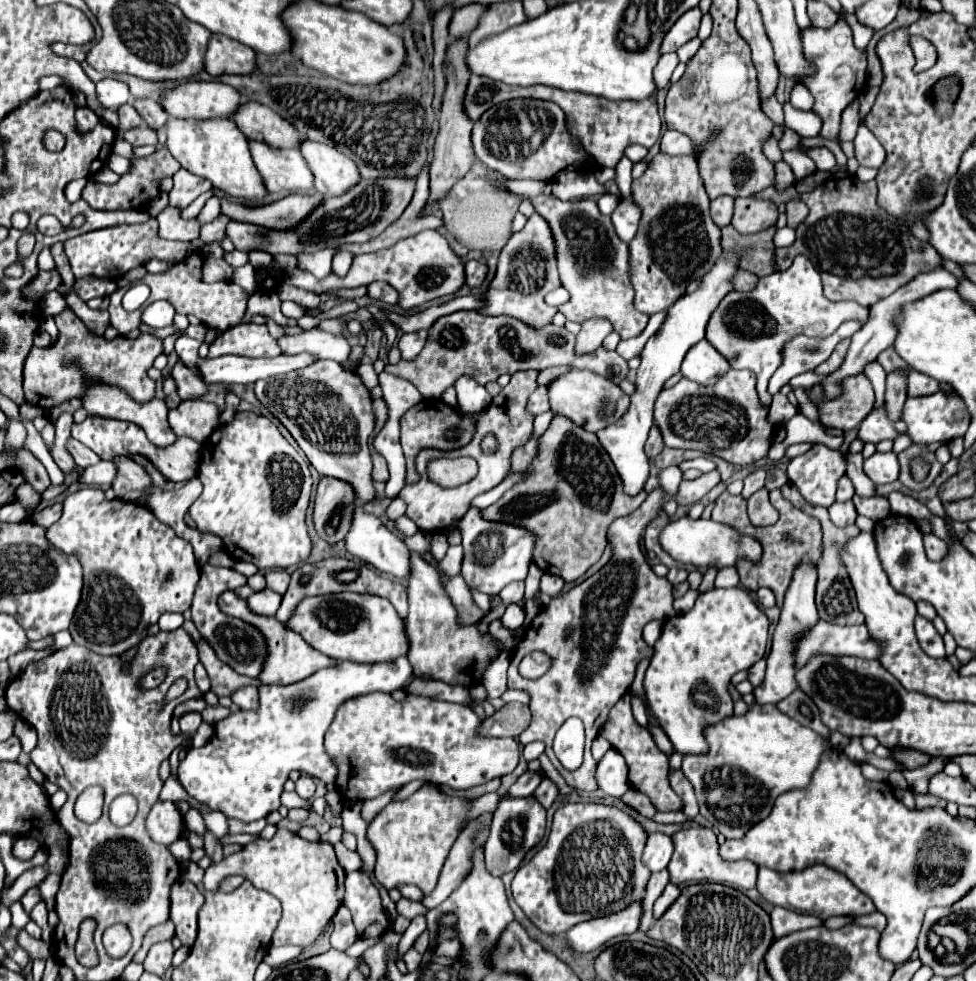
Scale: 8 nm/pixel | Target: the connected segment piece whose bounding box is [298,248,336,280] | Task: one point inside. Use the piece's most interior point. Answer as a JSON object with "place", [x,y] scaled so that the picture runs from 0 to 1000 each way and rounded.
{"place":[327,269]}

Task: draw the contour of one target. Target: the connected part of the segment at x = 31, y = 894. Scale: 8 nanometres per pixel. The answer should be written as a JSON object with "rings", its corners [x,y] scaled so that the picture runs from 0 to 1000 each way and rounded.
{"rings":[[[31,905],[23,915],[20,915],[20,919],[23,919],[23,924],[25,924],[25,928],[31,932],[31,928],[35,926],[35,922],[37,919],[41,919],[43,915],[41,915],[41,911],[39,911],[39,907],[37,905]]]}

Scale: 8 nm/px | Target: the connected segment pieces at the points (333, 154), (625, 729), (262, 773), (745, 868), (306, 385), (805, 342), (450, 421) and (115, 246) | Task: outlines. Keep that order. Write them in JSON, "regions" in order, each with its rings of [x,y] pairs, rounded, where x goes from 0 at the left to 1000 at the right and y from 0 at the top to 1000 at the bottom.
{"regions":[[[[311,143],[307,155],[314,165],[318,165],[318,173],[322,173],[324,179],[322,192],[330,200],[350,200],[371,183],[363,163],[340,149]]],[[[639,707],[633,718],[627,722],[623,736],[617,740],[617,750],[631,760],[631,765],[637,767],[637,771],[641,773],[643,779],[643,793],[648,803],[660,807],[674,826],[682,828],[682,826],[697,826],[699,824],[699,815],[695,813],[695,809],[686,803],[684,797],[684,771],[678,769],[678,765],[674,765],[668,748],[664,742],[656,742],[650,732],[648,732],[648,724],[645,724],[645,707]]],[[[408,671],[408,675],[400,677],[365,677],[365,675],[348,675],[342,683],[328,683],[318,691],[297,697],[297,699],[266,699],[266,722],[264,724],[244,724],[234,732],[225,734],[225,742],[219,742],[219,750],[207,762],[193,765],[191,773],[182,781],[184,797],[191,807],[213,820],[217,826],[225,826],[232,832],[244,834],[248,838],[260,838],[273,834],[279,826],[287,822],[289,801],[295,795],[297,785],[311,785],[318,791],[328,793],[332,799],[342,797],[342,779],[332,767],[332,746],[336,744],[342,724],[355,712],[363,712],[377,705],[404,705],[410,703],[422,691],[422,679],[418,671]]],[[[705,844],[697,846],[689,852],[691,856],[691,873],[684,881],[686,889],[686,899],[699,903],[699,901],[709,901],[709,899],[736,899],[744,903],[752,903],[754,907],[766,907],[775,905],[775,895],[777,895],[777,883],[768,877],[756,877],[756,879],[746,879],[736,871],[736,856],[734,850],[727,844]]],[[[328,367],[322,369],[309,377],[301,377],[297,381],[289,381],[285,385],[275,385],[275,387],[264,387],[262,389],[262,404],[264,408],[297,438],[305,455],[314,461],[316,471],[330,483],[330,485],[340,485],[340,487],[350,487],[367,499],[367,510],[369,512],[379,512],[383,510],[385,502],[381,495],[381,469],[379,469],[379,459],[377,459],[377,449],[383,438],[383,422],[381,422],[381,408],[379,400],[373,396],[369,389],[367,381],[352,377],[355,385],[346,385],[346,371]]],[[[869,326],[861,330],[861,334],[850,345],[844,345],[842,349],[838,349],[836,345],[826,345],[826,343],[814,345],[814,349],[809,349],[809,353],[805,353],[803,357],[801,373],[789,385],[787,400],[789,396],[793,396],[793,400],[789,402],[795,402],[799,393],[807,391],[811,383],[818,383],[826,377],[834,377],[838,371],[842,371],[852,361],[852,357],[863,345],[871,345],[877,336],[881,336],[881,330],[875,326]]],[[[432,408],[430,412],[422,414],[412,424],[410,434],[412,434],[410,436],[410,453],[412,453],[414,465],[416,465],[416,477],[418,477],[416,493],[422,493],[422,491],[426,491],[430,487],[426,477],[424,477],[424,467],[432,457],[465,459],[465,457],[477,455],[477,451],[482,451],[482,442],[484,442],[484,436],[486,436],[482,426],[471,426],[471,422],[453,408]]],[[[154,220],[145,228],[125,228],[125,230],[113,230],[102,232],[96,236],[88,236],[84,241],[72,243],[66,247],[66,257],[72,265],[74,277],[78,283],[96,281],[96,283],[111,283],[111,285],[123,285],[131,275],[139,271],[148,271],[152,265],[172,265],[172,267],[186,267],[191,265],[199,255],[193,247],[174,247],[162,241],[162,224]]]]}

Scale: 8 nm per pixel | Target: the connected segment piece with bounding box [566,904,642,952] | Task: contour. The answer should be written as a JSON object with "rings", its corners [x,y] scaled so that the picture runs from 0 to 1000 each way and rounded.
{"rings":[[[652,922],[621,936],[594,940],[592,944],[580,950],[580,962],[588,970],[609,970],[613,966],[619,966],[619,962],[629,954],[650,952],[654,948],[656,932],[658,932],[658,922]]]}

